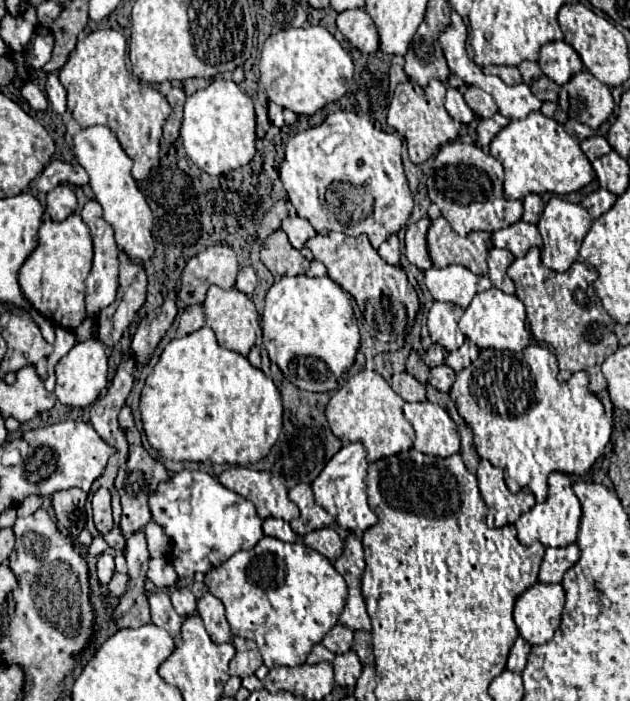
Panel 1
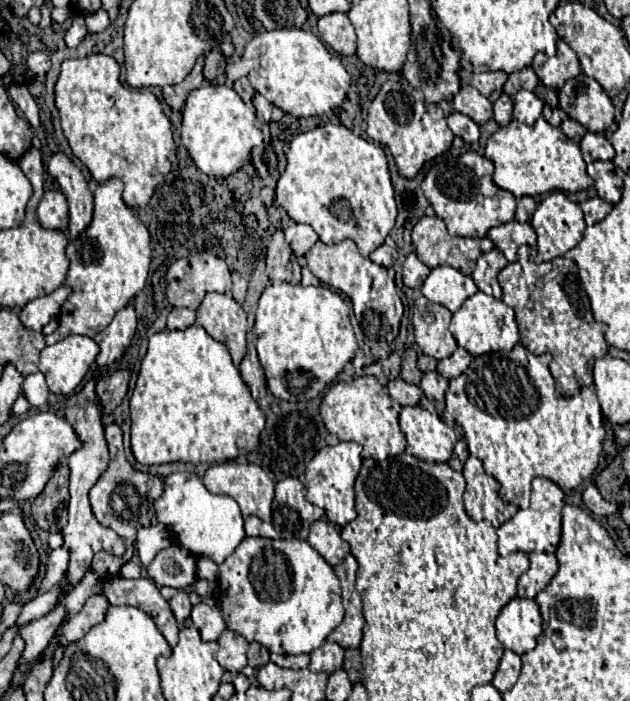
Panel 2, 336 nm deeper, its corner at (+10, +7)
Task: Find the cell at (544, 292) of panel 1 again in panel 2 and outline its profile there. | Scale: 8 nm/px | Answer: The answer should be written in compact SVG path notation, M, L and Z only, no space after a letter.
M554 258L544 264L518 260L498 274L498 282L504 292L502 302L516 312L520 344L532 354L552 354L550 374L556 380L558 392L570 396L576 388L592 386L594 360L608 352L604 340L606 326L592 316L588 294L578 276L578 266L566 258Z

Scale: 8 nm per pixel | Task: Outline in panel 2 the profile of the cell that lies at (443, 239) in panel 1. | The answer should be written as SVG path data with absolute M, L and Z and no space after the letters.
M434 216L434 218L420 218L418 224L412 230L412 242L416 246L416 256L428 266L428 268L436 268L436 266L452 266L456 270L460 270L462 274L471 276L472 269L478 258L486 252L494 248L492 241L488 237L484 238L463 238L453 237L448 234L446 224L442 218Z

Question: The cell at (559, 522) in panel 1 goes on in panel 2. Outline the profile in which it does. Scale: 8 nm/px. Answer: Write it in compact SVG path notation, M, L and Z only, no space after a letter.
M534 478L532 480L532 502L528 510L518 510L508 522L498 528L498 552L510 554L522 550L530 552L556 552L562 532L562 506L564 506L564 492L548 478Z

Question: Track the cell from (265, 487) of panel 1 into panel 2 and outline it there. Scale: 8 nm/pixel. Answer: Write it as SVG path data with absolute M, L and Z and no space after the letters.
M226 461L222 462L222 464L210 466L202 480L204 480L204 486L210 492L232 496L238 502L244 516L258 516L264 522L272 520L270 504L272 504L272 498L274 498L275 482L270 480L268 474L260 466L248 462L241 464L236 461Z

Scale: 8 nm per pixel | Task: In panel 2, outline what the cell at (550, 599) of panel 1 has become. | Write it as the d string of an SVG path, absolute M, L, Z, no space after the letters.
M512 598L496 618L496 636L500 644L516 654L530 652L540 634L542 616L532 598Z

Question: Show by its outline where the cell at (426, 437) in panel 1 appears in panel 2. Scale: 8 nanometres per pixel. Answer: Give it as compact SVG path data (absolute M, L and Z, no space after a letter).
M402 406L400 428L408 440L408 454L428 462L446 462L452 456L456 444L454 430L426 408Z

